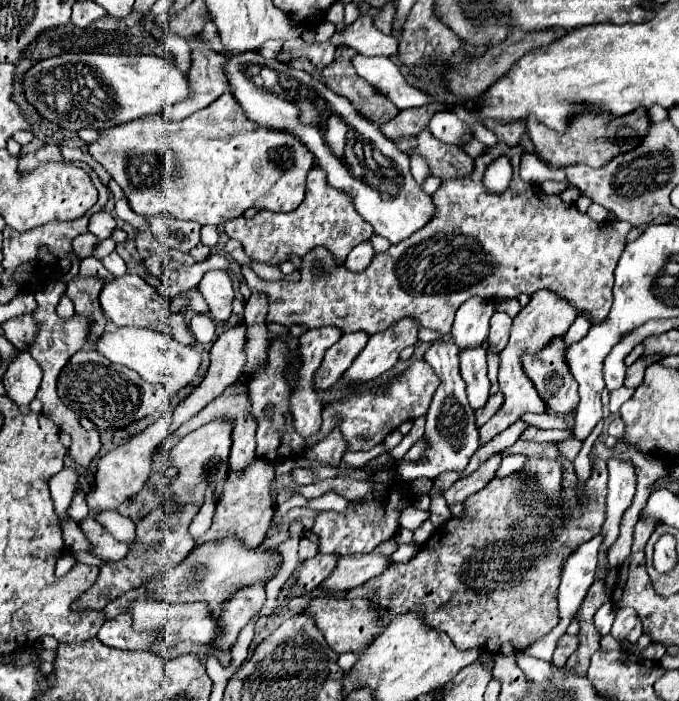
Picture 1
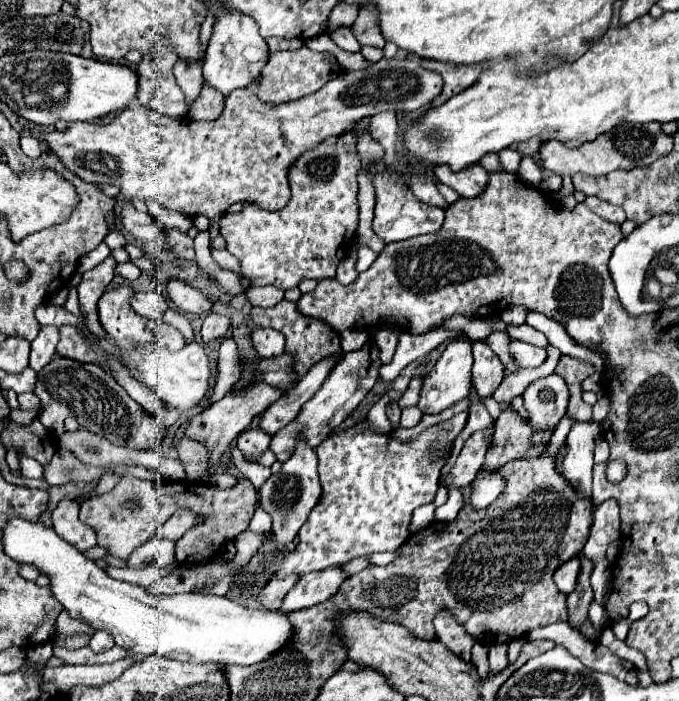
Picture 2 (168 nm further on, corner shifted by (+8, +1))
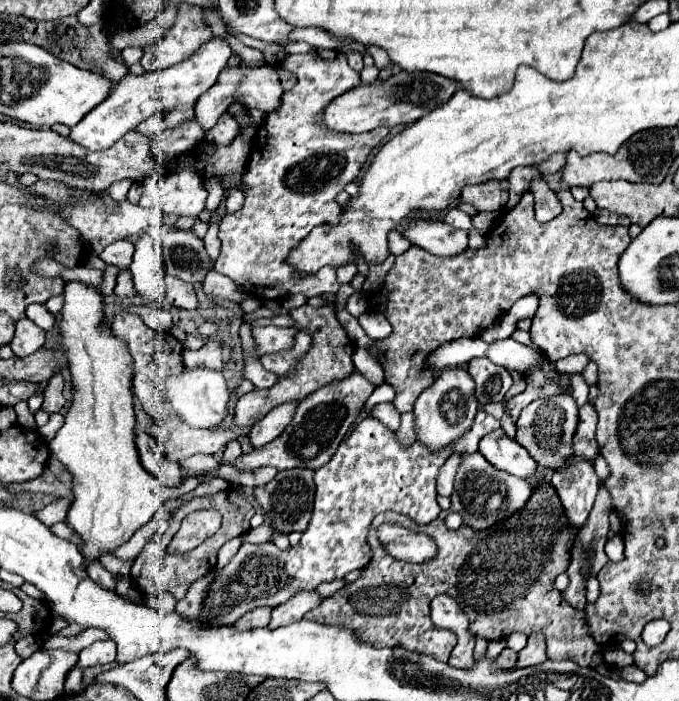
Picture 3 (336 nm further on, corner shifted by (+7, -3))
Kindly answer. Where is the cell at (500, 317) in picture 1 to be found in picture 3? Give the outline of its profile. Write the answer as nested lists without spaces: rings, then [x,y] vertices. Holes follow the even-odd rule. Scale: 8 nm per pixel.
[[[485,357],[471,359],[467,363],[467,371],[475,381],[475,397],[481,405],[493,403],[493,401],[503,401],[505,393],[509,391],[513,379],[505,367],[497,367]]]

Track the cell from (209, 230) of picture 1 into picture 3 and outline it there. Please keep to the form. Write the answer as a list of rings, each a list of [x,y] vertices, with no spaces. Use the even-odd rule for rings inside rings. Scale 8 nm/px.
[[[205,179],[205,187],[209,191],[209,197],[207,197],[207,211],[213,213],[217,209],[217,205],[221,203],[223,199],[223,189],[221,189],[221,183],[217,179]]]

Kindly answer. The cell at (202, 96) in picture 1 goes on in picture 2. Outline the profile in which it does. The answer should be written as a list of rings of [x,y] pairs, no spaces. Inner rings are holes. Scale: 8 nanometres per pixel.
[[[202,87],[200,97],[188,111],[190,119],[194,121],[214,121],[224,111],[224,95],[218,95],[218,91],[212,91],[210,87]]]

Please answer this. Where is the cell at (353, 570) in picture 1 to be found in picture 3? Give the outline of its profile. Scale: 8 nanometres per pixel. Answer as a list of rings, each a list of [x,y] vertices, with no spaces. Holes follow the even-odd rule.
[[[301,591],[301,595],[293,595],[293,599],[281,603],[281,607],[277,607],[273,611],[273,617],[271,617],[269,627],[291,625],[291,623],[303,619],[303,615],[307,611],[315,609],[321,601],[323,601],[323,597],[317,595],[317,591]]]

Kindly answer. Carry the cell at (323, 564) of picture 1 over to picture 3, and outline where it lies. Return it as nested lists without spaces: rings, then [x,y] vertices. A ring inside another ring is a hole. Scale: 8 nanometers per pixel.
[[[257,607],[257,611],[249,611],[249,613],[245,613],[235,625],[237,625],[239,629],[265,627],[265,625],[269,625],[271,613],[273,613],[273,607]]]

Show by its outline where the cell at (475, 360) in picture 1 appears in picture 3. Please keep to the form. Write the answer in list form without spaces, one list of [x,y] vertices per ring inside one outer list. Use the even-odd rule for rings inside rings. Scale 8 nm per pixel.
[[[497,429],[487,433],[479,441],[479,453],[495,467],[501,471],[507,471],[517,477],[533,477],[537,473],[535,469],[535,459],[521,447],[517,441],[509,439],[505,431]]]

